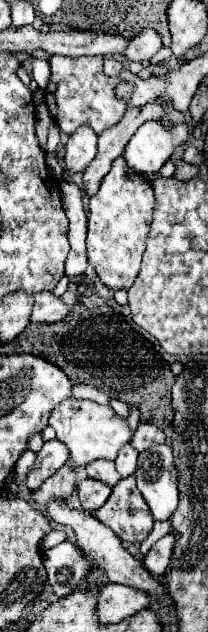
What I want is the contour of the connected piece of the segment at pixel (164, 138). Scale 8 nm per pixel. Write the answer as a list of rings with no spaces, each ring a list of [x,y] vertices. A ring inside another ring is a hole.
[[[157,121],[143,123],[125,147],[125,163],[135,173],[157,173],[171,157],[173,149],[189,137],[189,127],[179,123],[171,129],[161,127]]]

